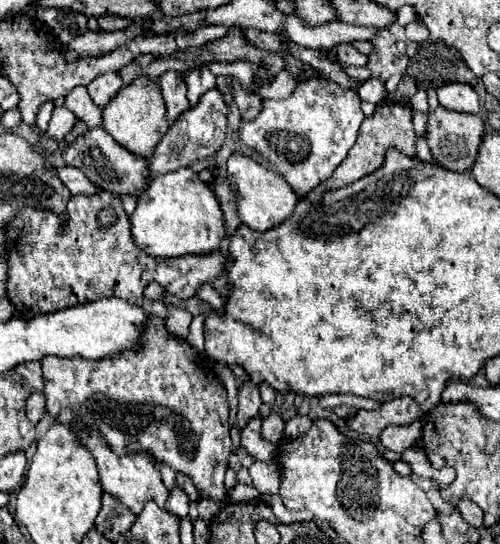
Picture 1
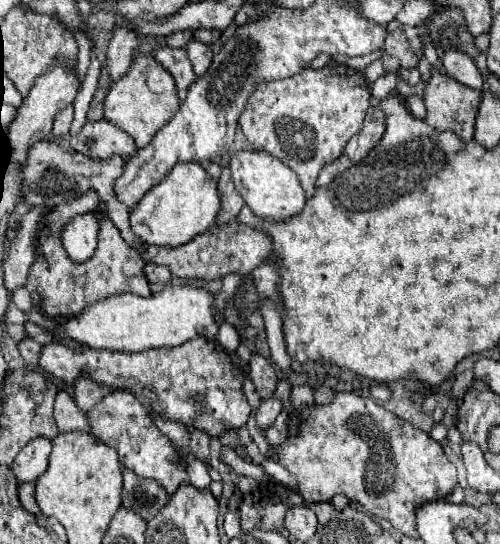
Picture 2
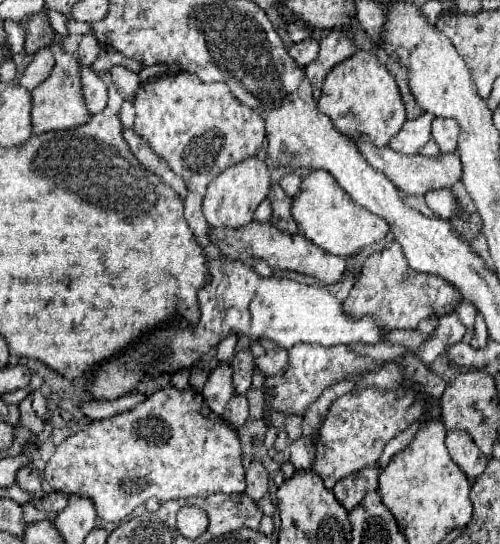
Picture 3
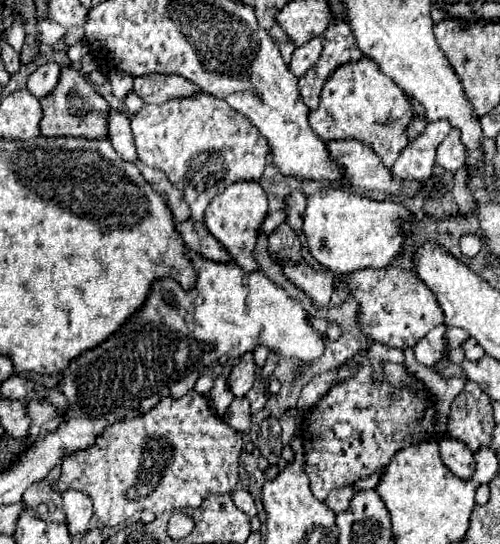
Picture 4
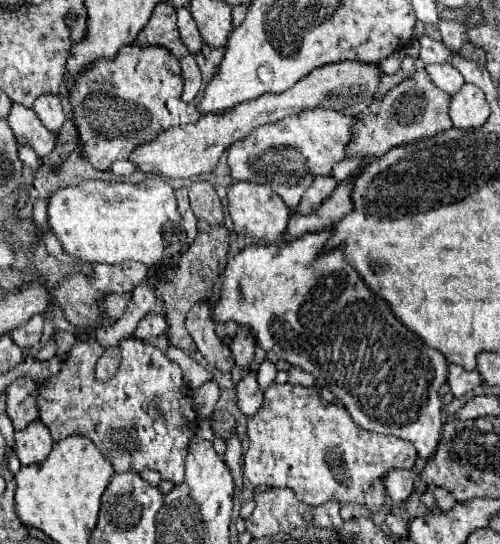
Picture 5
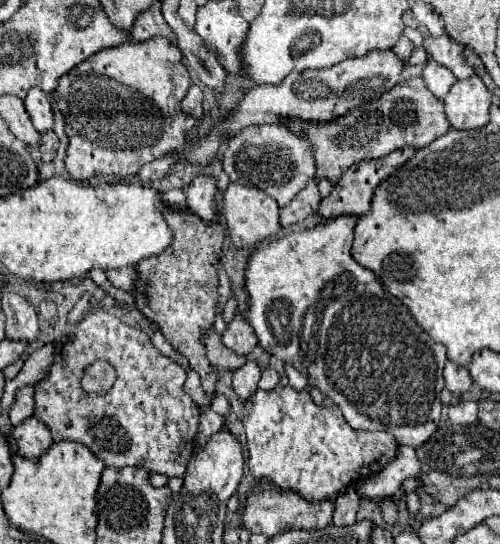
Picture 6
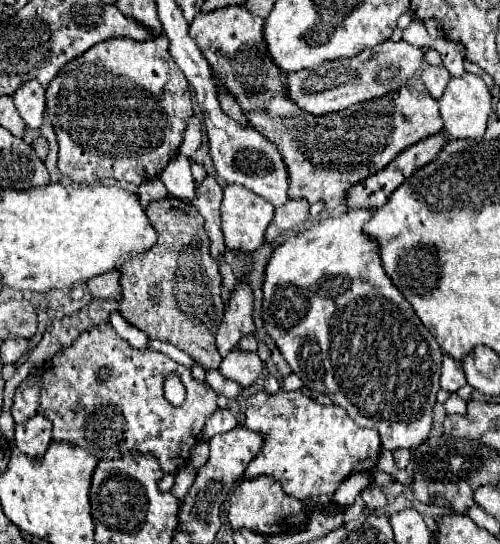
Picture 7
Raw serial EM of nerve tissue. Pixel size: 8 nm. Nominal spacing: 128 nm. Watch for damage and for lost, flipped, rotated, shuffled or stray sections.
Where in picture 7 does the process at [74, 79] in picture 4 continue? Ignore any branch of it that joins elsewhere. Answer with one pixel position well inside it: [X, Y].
[326, 155]

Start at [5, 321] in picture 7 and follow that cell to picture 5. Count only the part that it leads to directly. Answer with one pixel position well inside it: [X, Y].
[26, 337]

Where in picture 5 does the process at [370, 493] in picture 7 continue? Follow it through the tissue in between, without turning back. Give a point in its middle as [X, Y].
[398, 527]

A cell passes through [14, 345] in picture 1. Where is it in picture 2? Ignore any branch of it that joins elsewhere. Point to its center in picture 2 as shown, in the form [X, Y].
[129, 323]

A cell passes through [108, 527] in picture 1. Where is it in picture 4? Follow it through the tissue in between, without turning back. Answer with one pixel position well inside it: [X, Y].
[338, 500]

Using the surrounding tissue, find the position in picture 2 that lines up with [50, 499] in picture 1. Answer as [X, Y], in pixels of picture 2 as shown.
[76, 490]

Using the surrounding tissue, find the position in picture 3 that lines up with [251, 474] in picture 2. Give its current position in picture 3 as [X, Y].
[248, 474]

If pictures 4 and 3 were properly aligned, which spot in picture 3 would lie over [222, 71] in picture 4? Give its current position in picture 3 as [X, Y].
[223, 61]

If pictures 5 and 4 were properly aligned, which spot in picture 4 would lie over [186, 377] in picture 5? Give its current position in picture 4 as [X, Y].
[307, 388]

